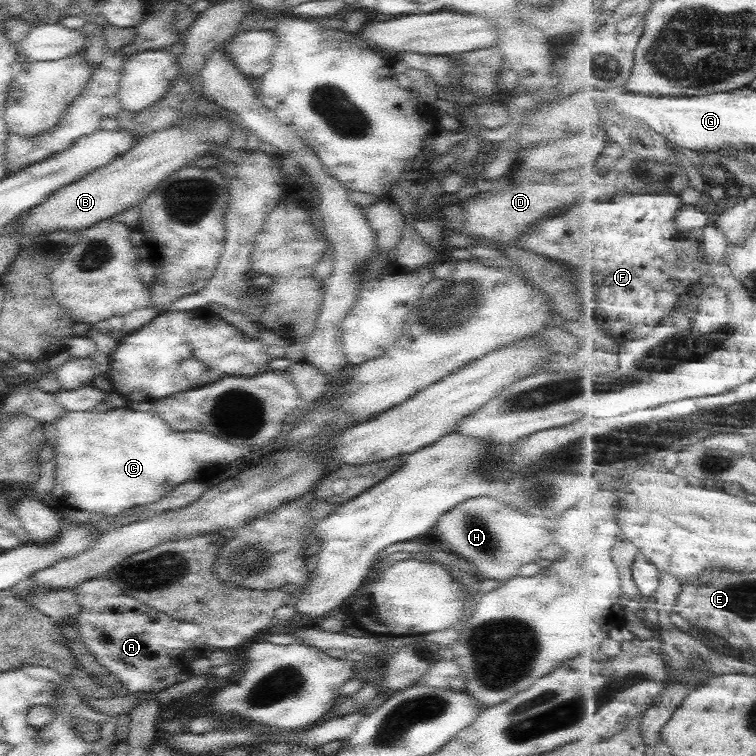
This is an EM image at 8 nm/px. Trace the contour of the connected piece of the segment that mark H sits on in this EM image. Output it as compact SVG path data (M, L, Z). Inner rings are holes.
M489 496L465 500L445 512L435 523L437 536L449 544L453 554L473 560L471 568L477 568L481 576L505 582L517 574L517 568L537 560L539 550L551 544L551 530L533 522L524 512L509 508Z

